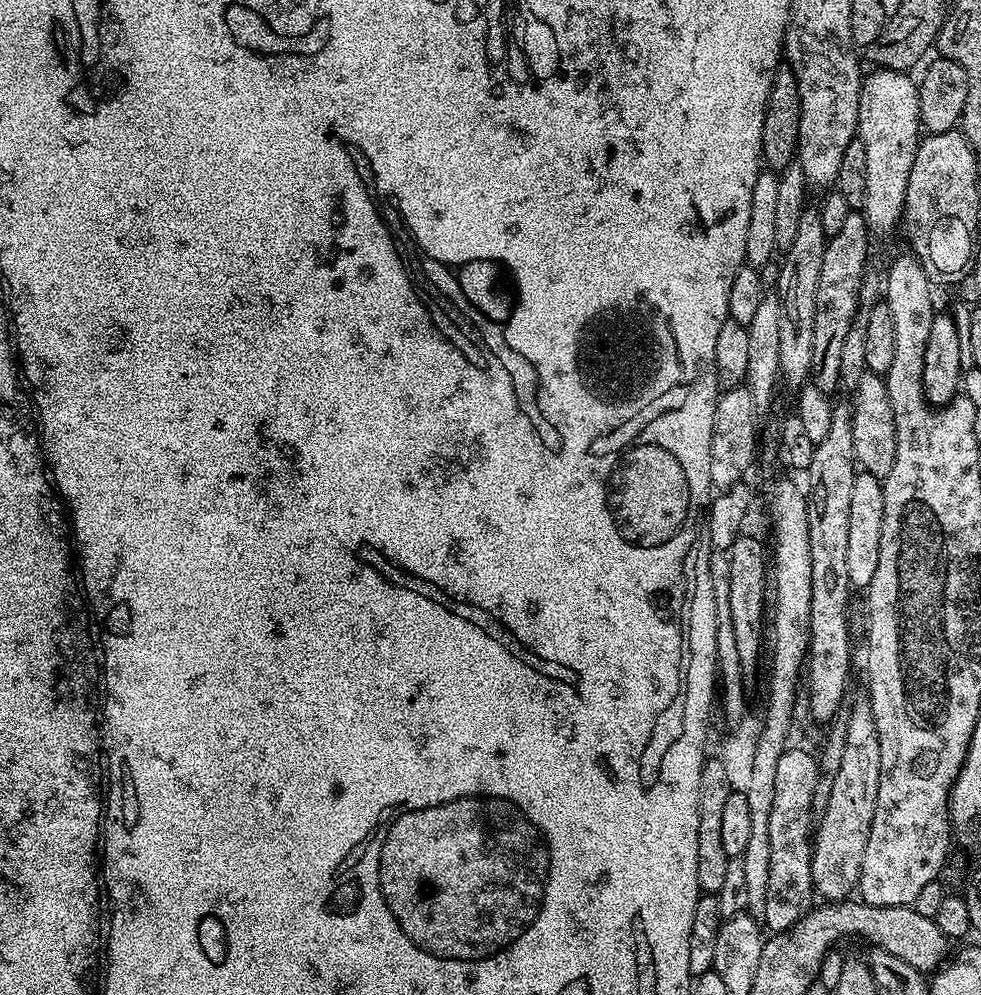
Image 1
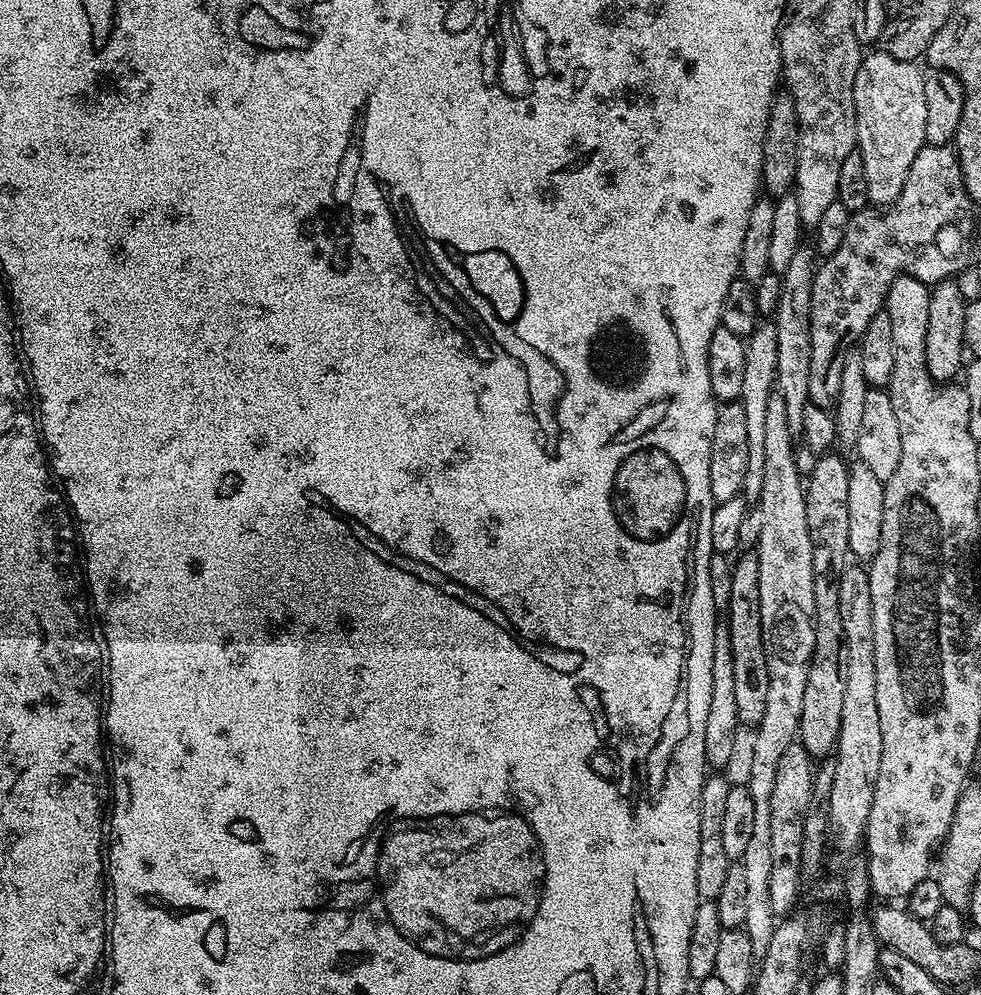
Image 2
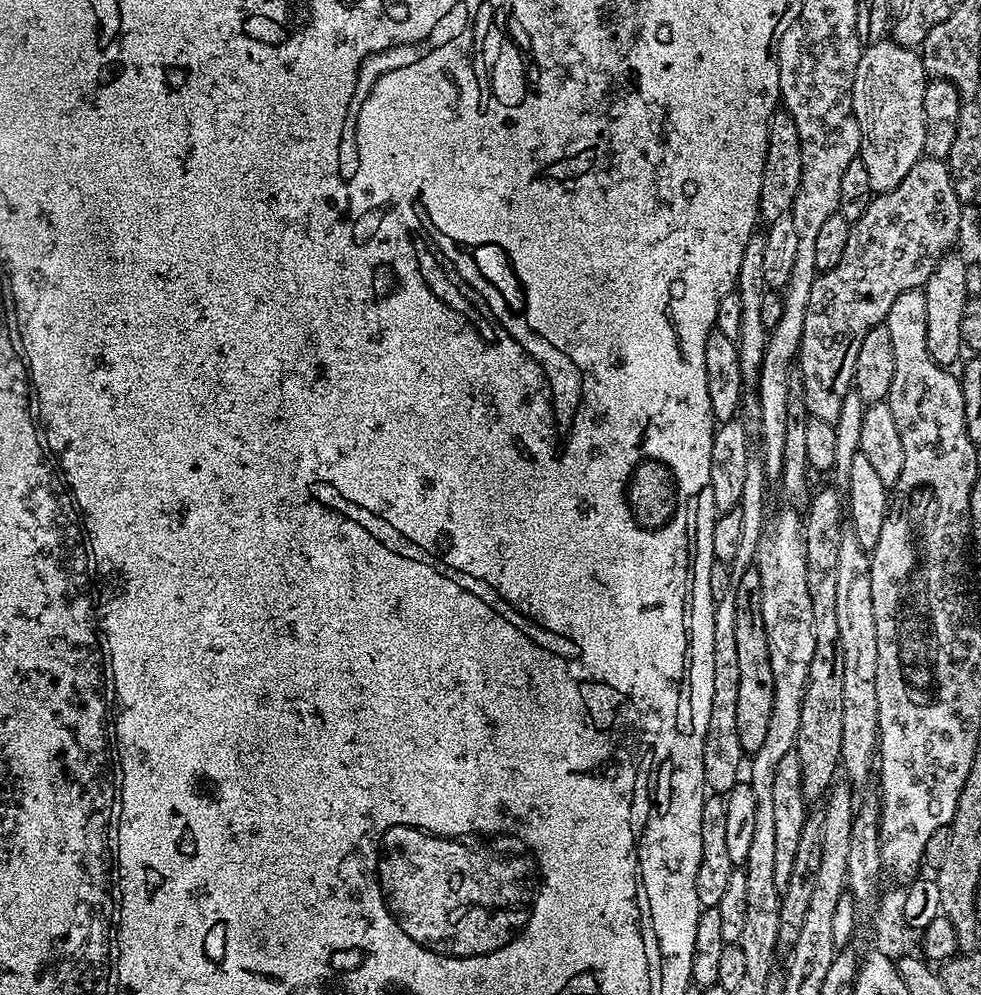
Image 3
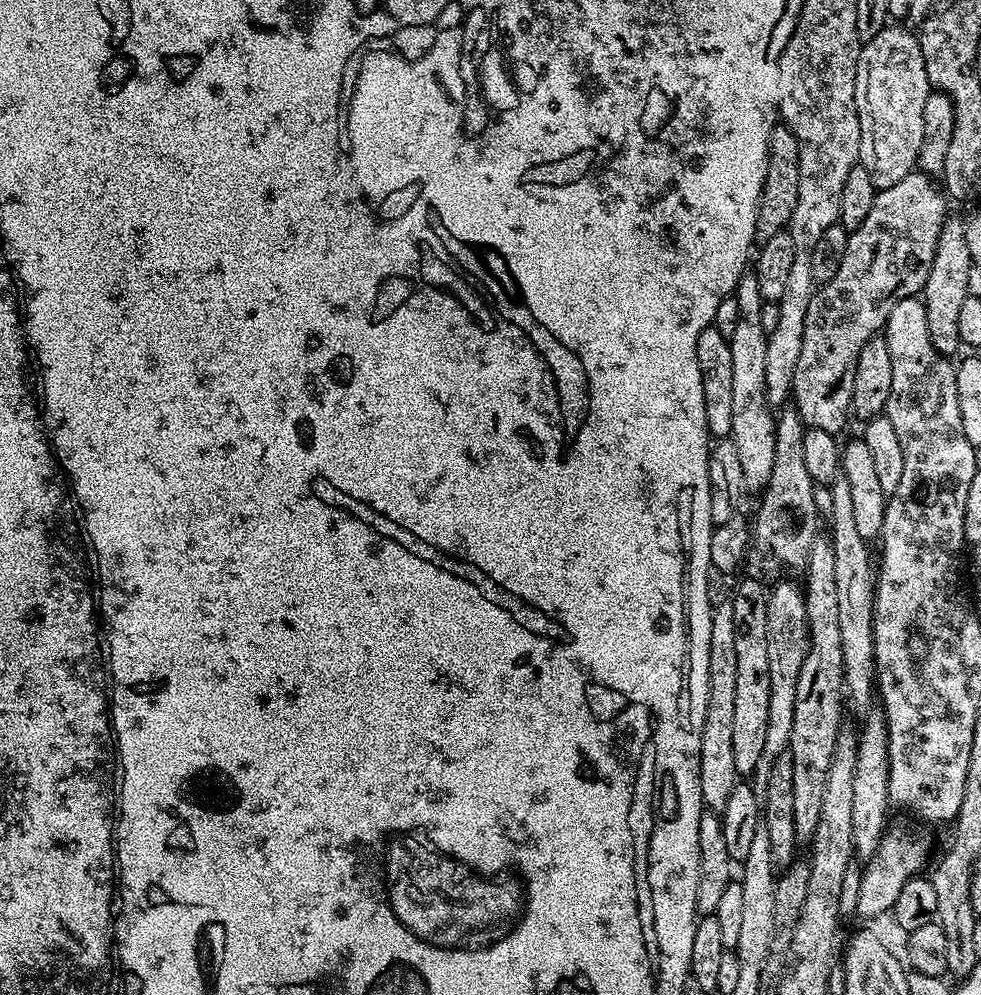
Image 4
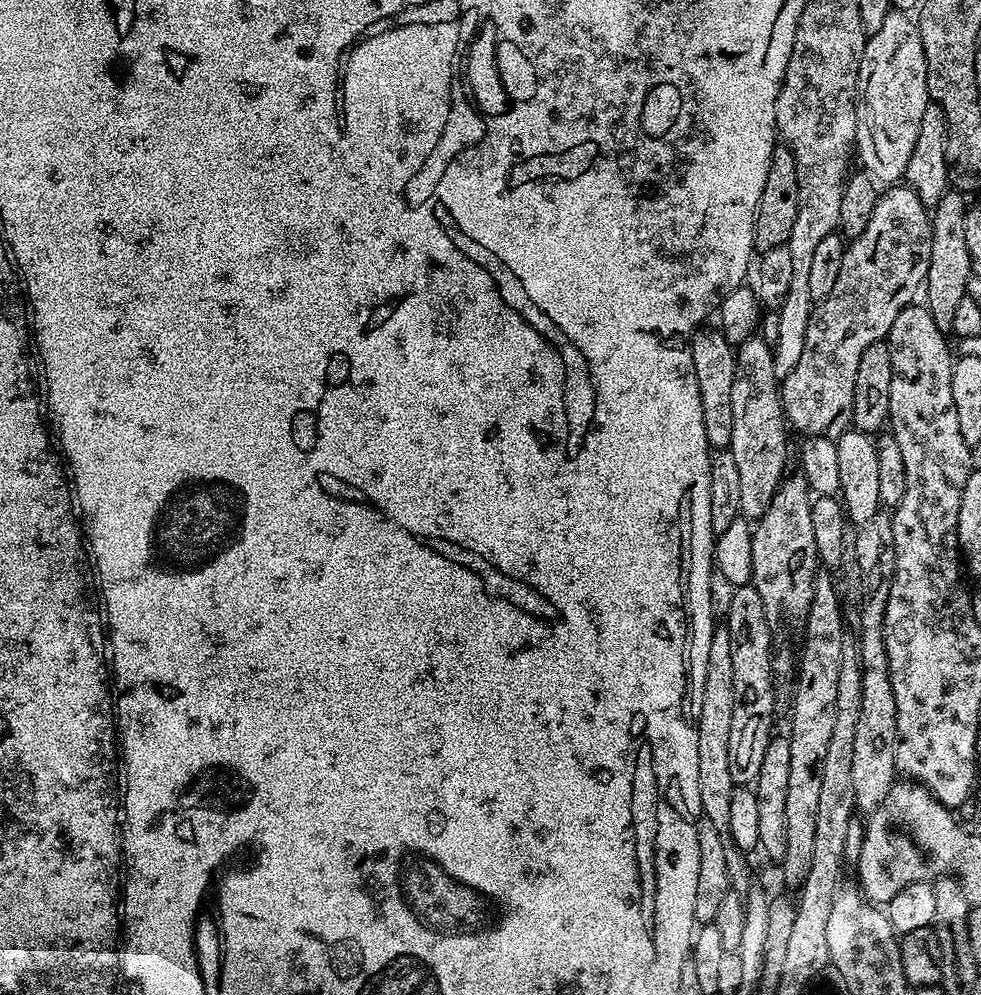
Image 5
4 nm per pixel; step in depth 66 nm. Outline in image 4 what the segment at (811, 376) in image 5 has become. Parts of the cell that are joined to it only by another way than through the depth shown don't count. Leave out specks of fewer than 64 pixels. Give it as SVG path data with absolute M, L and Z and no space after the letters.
M919 170L906 174L894 186L879 189L870 214L849 235L838 274L813 291L810 306L806 306L802 354L798 354L791 394L808 428L840 434L847 426L858 354L871 336L883 333L890 310L902 298L916 296L923 289L934 262L938 234L950 215L947 203L941 185Z

